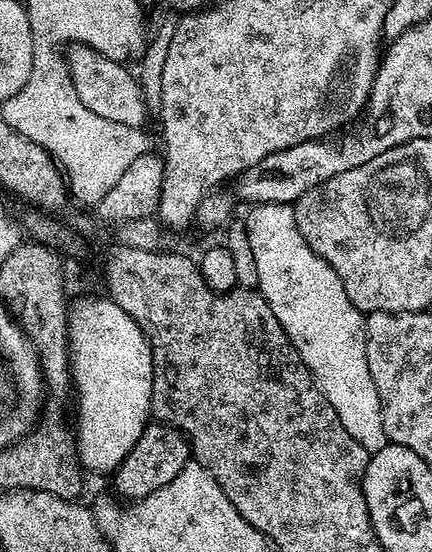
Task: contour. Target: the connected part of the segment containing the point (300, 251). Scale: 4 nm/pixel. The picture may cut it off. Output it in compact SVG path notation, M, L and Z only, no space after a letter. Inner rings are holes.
M266 203L253 205L247 210L248 218L242 221L250 239L250 251L254 251L254 267L258 267L256 284L258 291L266 299L270 311L274 311L274 319L286 331L290 343L298 351L302 363L312 372L316 385L326 395L330 407L338 411L338 419L342 419L342 427L350 431L351 437L358 439L362 447L371 455L389 444L382 419L382 403L378 399L378 387L374 387L374 379L370 379L370 367L366 363L366 331L364 330L365 314L360 312L354 303L350 303L350 295L346 295L346 287L342 287L342 279L302 239L302 231L298 231L298 223L294 219L292 205L282 203Z

